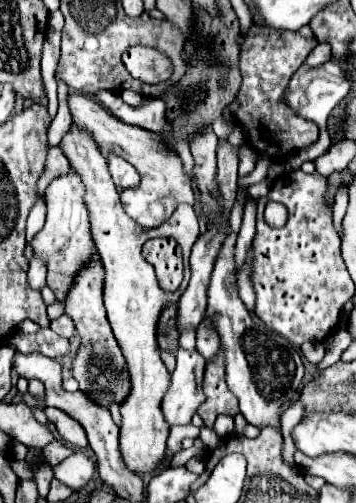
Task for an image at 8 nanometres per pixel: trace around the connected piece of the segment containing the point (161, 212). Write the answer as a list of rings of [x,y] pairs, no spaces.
[[[71,94],[69,108],[71,108],[73,122],[81,124],[93,132],[103,156],[107,156],[109,150],[115,150],[127,162],[131,162],[135,166],[135,170],[139,172],[139,176],[141,176],[139,188],[121,192],[123,208],[135,222],[139,222],[145,228],[154,228],[171,217],[177,204],[181,204],[181,202],[191,204],[191,180],[185,174],[181,158],[175,152],[169,152],[169,148],[165,148],[165,144],[161,144],[161,134],[149,132],[139,126],[123,124],[119,118],[109,114],[97,100],[93,100],[91,96],[85,96],[85,94]]]

